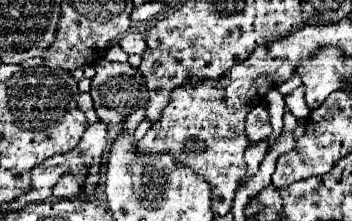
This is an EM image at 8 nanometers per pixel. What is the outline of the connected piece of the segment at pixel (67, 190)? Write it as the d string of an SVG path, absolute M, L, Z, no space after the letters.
M66 172L66 174L62 174L62 178L58 180L58 184L54 186L52 192L56 198L74 198L80 192L80 184L74 174Z

